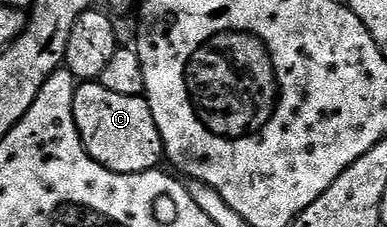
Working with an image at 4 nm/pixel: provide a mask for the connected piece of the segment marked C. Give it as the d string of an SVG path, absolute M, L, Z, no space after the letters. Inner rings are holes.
M85 80L73 94L73 115L85 151L111 172L138 174L162 165L163 147L159 128L144 97L118 96L103 88L100 81Z

